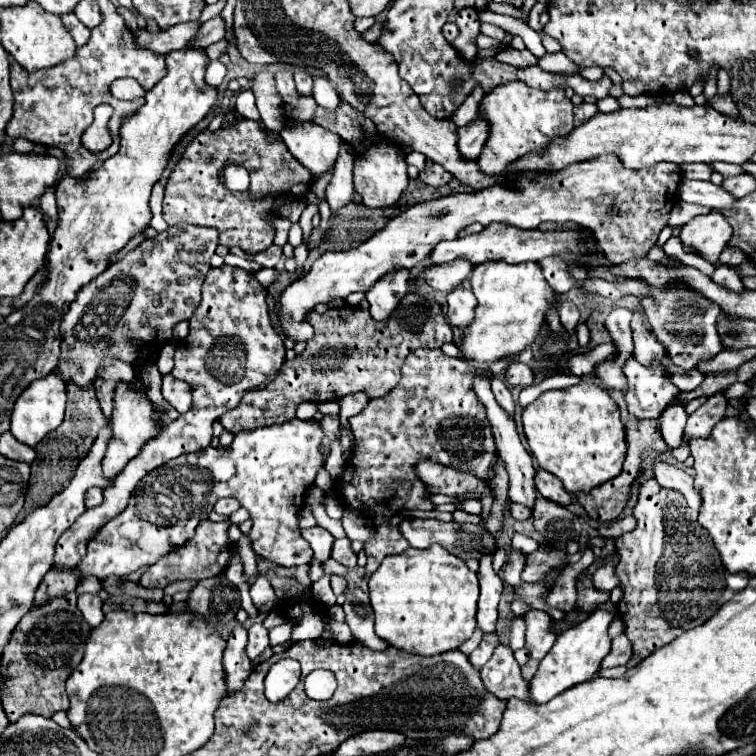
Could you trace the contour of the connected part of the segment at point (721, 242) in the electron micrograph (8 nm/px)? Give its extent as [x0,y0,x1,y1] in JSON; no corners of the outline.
[680,212,732,264]

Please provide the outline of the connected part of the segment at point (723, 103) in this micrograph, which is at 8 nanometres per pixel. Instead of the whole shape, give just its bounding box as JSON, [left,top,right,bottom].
[710,96,740,118]

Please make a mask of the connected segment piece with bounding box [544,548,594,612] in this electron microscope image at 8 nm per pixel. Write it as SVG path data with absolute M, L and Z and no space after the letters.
M584 548L580 560L574 564L568 564L568 568L564 568L562 574L556 578L556 582L548 590L548 596L544 598L544 602L552 608L562 610L562 612L572 612L576 608L576 600L578 600L576 578L580 572L584 572L592 564L592 560L594 560L592 550Z

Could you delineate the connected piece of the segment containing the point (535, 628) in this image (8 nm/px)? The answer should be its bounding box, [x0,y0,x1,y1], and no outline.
[522,610,556,680]

